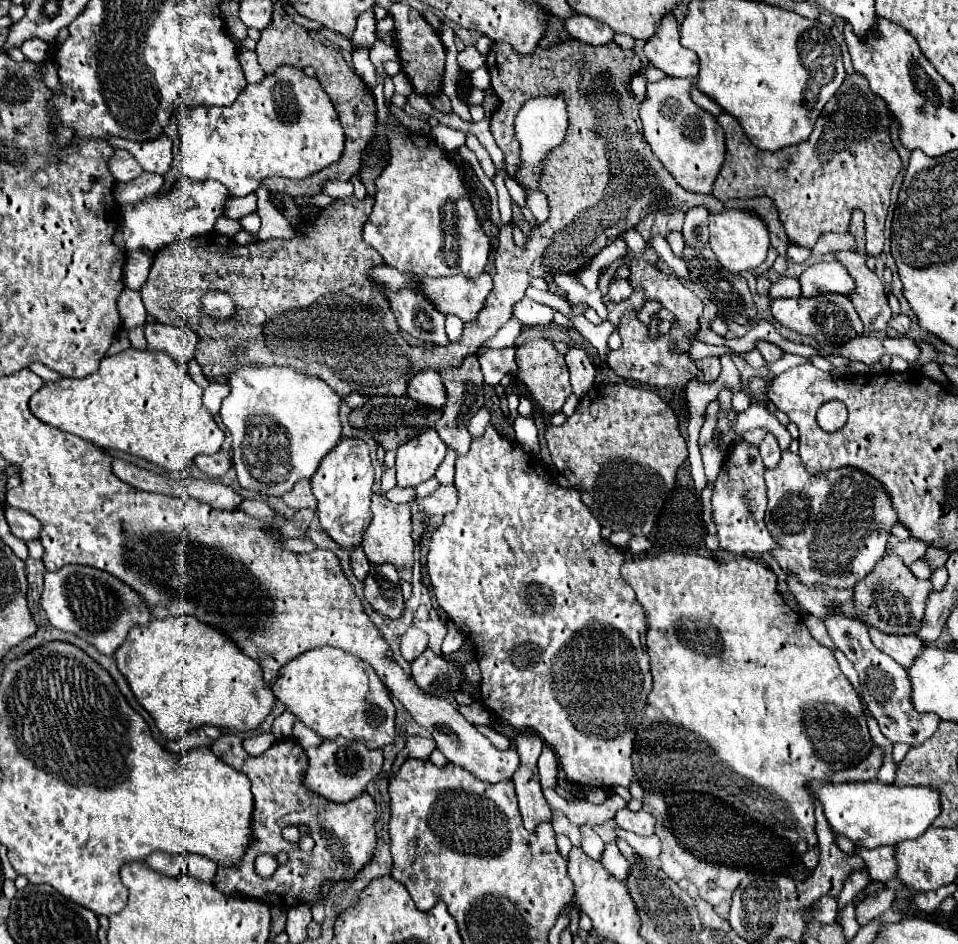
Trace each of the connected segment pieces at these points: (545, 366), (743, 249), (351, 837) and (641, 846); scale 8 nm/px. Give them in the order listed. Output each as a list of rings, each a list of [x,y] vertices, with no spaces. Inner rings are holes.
[[[531,339],[531,341],[521,343],[515,351],[515,365],[517,365],[517,369],[511,371],[511,375],[529,389],[531,399],[537,401],[541,405],[541,409],[545,409],[551,415],[561,411],[565,399],[573,391],[571,391],[571,383],[569,383],[569,371],[567,371],[565,359],[563,359],[563,355],[557,353],[557,349],[553,347],[553,341]]]
[[[729,209],[709,215],[709,235],[709,245],[717,261],[731,273],[757,269],[767,257],[769,231],[765,229],[765,225],[761,225],[761,221],[757,221],[757,217],[749,217],[749,213],[737,213],[737,209]]]
[[[221,735],[213,745],[211,751],[225,761],[227,765],[231,765],[233,769],[245,773],[251,781],[251,791],[255,795],[255,813],[253,813],[253,835],[255,835],[255,843],[247,849],[247,853],[243,855],[241,863],[227,869],[227,867],[219,867],[217,875],[215,875],[215,887],[225,893],[231,895],[233,891],[239,891],[247,897],[255,897],[263,903],[267,903],[269,907],[295,907],[301,903],[317,903],[321,899],[321,887],[331,883],[339,883],[339,881],[353,881],[355,875],[371,861],[373,851],[377,847],[377,835],[375,835],[375,817],[377,817],[377,805],[373,801],[373,797],[369,793],[361,793],[361,797],[355,797],[353,801],[345,803],[345,805],[337,805],[331,801],[317,801],[317,797],[313,797],[311,793],[307,793],[307,789],[303,787],[303,773],[305,773],[305,751],[303,747],[295,741],[295,739],[281,739],[279,743],[273,743],[263,755],[259,757],[251,757],[243,745],[241,745],[241,737],[237,735]],[[287,825],[305,825],[311,831],[311,837],[315,841],[315,847],[309,853],[303,853],[301,847],[297,843],[285,841],[281,837],[281,829]],[[261,853],[269,853],[273,857],[277,857],[279,853],[287,853],[287,863],[279,863],[277,871],[271,877],[261,877],[255,873],[255,859]]]
[[[615,829],[615,837],[627,841],[641,857],[651,857],[651,859],[657,859],[659,853],[661,853],[661,841],[655,837],[655,835],[649,835],[649,837],[639,837],[635,833],[629,833],[629,831],[623,831],[623,829]]]

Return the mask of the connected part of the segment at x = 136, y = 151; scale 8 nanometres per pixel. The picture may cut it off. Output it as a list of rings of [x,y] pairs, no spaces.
[[[163,133],[153,141],[127,141],[121,137],[110,136],[108,138],[111,147],[121,147],[133,153],[133,157],[139,161],[139,165],[149,173],[161,173],[165,175],[171,169],[173,153],[171,153],[171,139]]]

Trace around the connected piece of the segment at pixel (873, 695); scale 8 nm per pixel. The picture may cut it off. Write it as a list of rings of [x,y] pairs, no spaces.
[[[833,613],[833,617],[825,617],[825,625],[837,649],[841,649],[857,669],[863,687],[863,699],[867,701],[869,711],[875,715],[885,739],[889,739],[891,743],[907,743],[913,747],[929,739],[937,731],[941,719],[933,713],[917,713],[913,709],[909,701],[907,671],[899,663],[895,663],[889,655],[875,649],[875,645],[869,639],[867,625],[863,621],[849,621],[849,617],[841,617],[841,613]]]

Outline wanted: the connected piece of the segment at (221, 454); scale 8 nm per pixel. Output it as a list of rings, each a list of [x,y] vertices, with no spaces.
[[[217,451],[213,455],[197,455],[195,465],[207,477],[223,477],[231,467],[231,455],[227,451]]]

